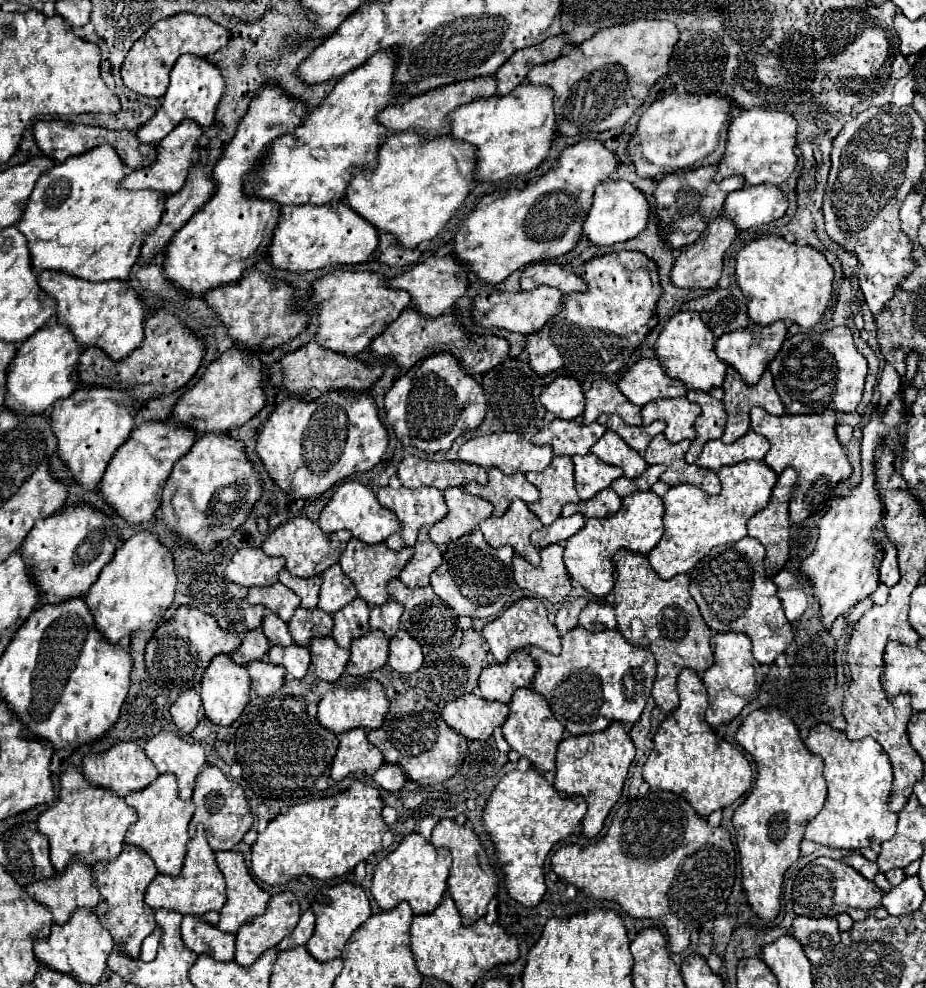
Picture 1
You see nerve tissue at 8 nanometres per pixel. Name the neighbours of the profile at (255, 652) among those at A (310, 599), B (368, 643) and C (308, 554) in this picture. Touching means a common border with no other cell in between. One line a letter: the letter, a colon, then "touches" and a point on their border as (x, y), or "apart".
A: apart
B: apart
C: apart

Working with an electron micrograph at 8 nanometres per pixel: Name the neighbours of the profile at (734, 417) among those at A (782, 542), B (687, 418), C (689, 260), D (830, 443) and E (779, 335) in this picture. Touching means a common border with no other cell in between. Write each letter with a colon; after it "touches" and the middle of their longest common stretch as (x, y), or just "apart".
A: apart
B: apart
C: apart
D: touches (765, 410)
E: touches (743, 378)

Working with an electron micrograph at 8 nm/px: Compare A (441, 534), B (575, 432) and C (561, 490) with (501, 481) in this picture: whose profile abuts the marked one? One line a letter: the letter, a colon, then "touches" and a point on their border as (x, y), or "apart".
A: touches (480, 497)
B: apart
C: touches (535, 488)

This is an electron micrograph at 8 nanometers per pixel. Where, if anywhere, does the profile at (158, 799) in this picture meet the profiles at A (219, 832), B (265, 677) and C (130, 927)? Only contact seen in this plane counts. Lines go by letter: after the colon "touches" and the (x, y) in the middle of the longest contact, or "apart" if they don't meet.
A: touches (191, 817)
B: apart
C: touches (145, 852)

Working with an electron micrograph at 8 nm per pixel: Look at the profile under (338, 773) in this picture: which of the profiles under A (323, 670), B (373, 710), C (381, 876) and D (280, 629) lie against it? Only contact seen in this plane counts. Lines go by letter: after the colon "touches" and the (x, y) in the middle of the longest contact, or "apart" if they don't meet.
A: apart
B: touches (353, 729)
C: apart
D: apart

